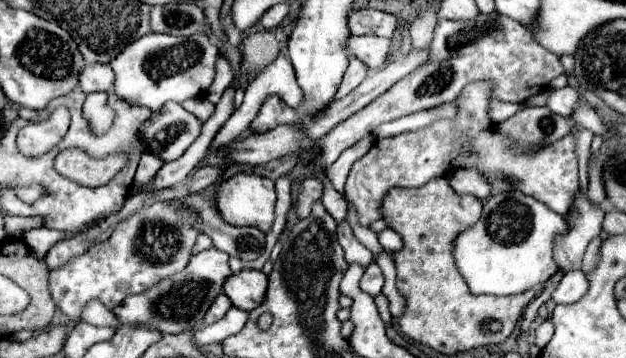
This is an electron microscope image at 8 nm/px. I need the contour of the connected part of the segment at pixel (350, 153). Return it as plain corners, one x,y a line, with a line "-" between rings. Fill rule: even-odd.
367,134
367,136
361,138
355,146
347,148
347,150
337,158
337,162
327,168
327,178
329,178
331,184
339,190
339,194
343,194
343,198
345,198
345,180
347,180
347,174
349,174
353,162
359,160
359,158
373,146
373,142
375,142
373,134

